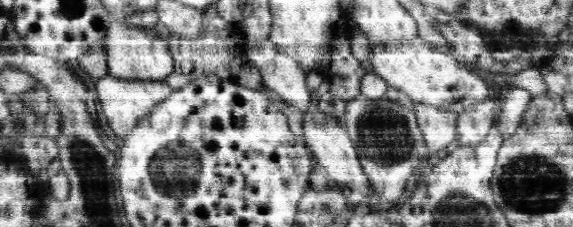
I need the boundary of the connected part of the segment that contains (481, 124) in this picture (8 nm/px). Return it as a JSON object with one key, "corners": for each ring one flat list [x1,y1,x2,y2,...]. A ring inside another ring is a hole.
{"corners":[[483,102,465,113,457,120,457,139,459,147,476,148,488,136,494,123,496,102]]}

